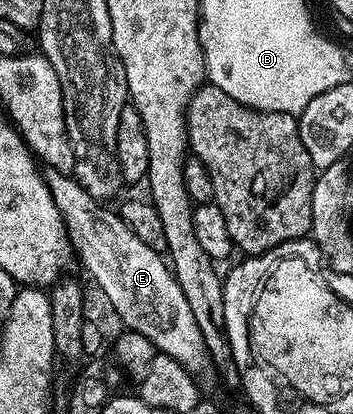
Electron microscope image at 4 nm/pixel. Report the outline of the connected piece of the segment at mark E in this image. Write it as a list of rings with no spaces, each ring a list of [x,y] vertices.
[[[46,170],[44,176],[55,205],[59,205],[79,263],[81,259],[98,289],[105,294],[106,301],[113,306],[114,313],[125,322],[124,326],[147,337],[154,352],[179,361],[179,365],[198,380],[212,380],[215,372],[203,333],[199,333],[191,305],[187,305],[187,297],[183,297],[183,289],[179,289],[179,281],[173,276],[166,256],[139,241],[120,214],[109,208],[112,206],[91,197],[72,174]]]

